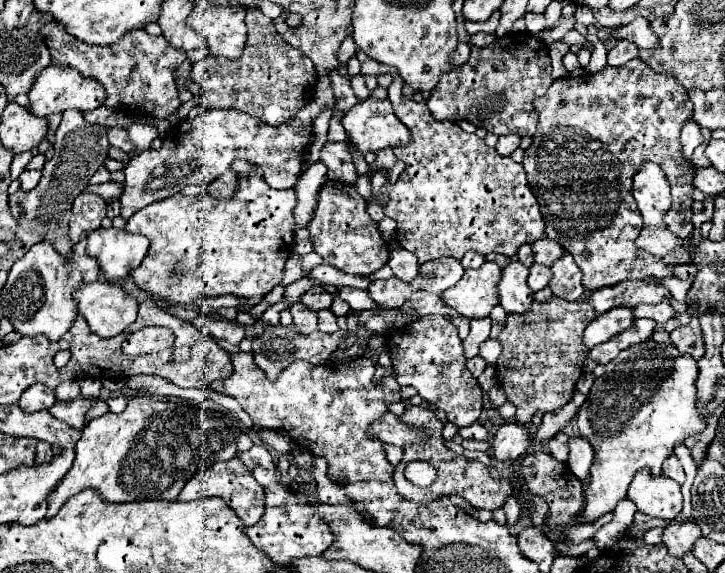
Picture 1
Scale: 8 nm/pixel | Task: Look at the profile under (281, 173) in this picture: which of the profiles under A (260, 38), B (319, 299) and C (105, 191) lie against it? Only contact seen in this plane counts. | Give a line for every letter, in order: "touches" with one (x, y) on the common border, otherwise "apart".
A: touches (260, 119)
B: apart
C: touches (122, 191)

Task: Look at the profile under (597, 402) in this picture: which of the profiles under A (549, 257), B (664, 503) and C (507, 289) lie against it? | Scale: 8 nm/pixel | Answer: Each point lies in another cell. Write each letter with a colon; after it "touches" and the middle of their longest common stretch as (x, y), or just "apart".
A: apart
B: touches (636, 473)
C: apart

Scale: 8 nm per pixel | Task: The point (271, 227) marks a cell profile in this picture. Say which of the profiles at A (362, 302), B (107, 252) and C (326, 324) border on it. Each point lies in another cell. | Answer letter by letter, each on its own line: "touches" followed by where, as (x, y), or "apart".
A: apart
B: touches (147, 248)
C: apart

